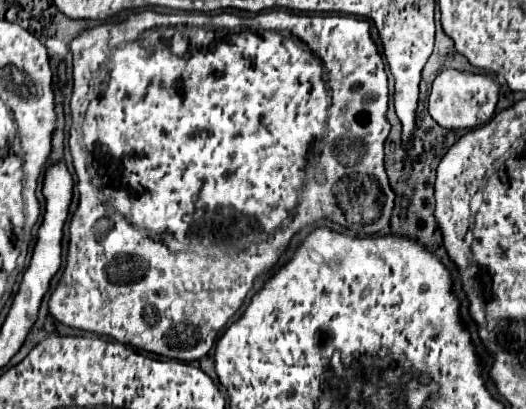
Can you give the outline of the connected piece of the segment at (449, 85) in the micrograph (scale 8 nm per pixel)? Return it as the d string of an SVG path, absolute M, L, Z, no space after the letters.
M445 69L433 81L429 95L429 115L445 129L473 129L487 123L499 101L499 83L491 75Z

